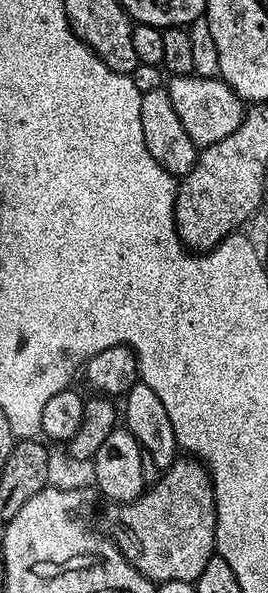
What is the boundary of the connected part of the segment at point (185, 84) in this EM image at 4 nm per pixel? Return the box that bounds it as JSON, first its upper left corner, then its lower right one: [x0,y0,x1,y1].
[164,76,247,150]

